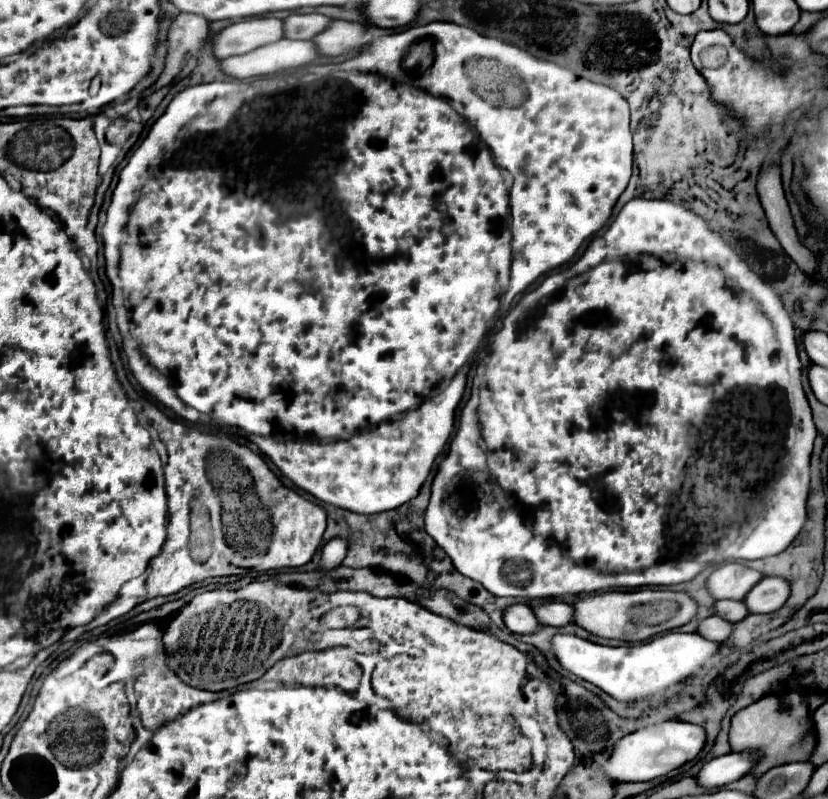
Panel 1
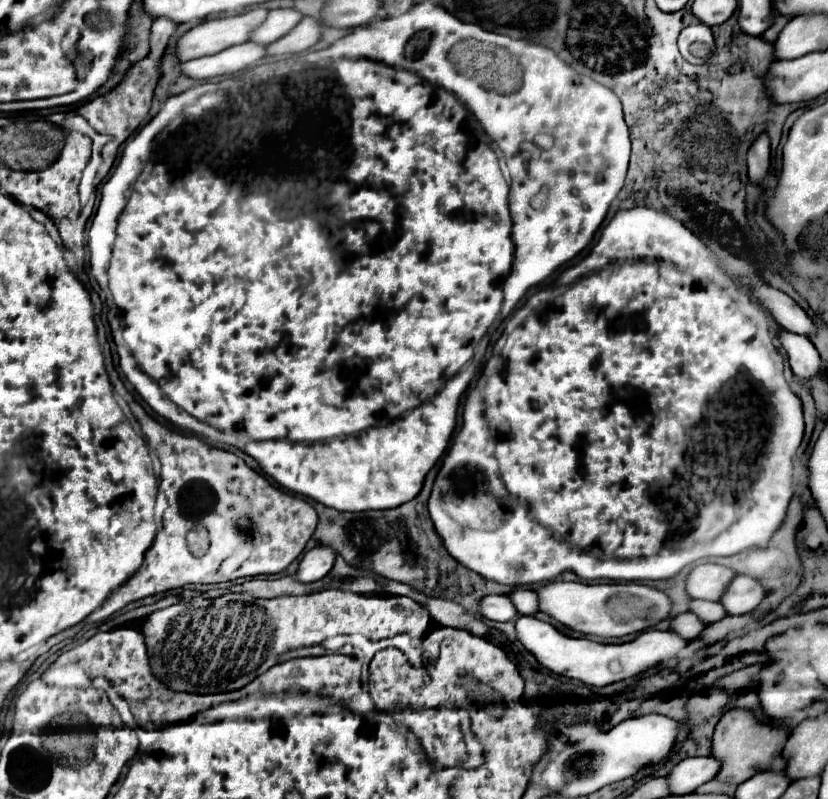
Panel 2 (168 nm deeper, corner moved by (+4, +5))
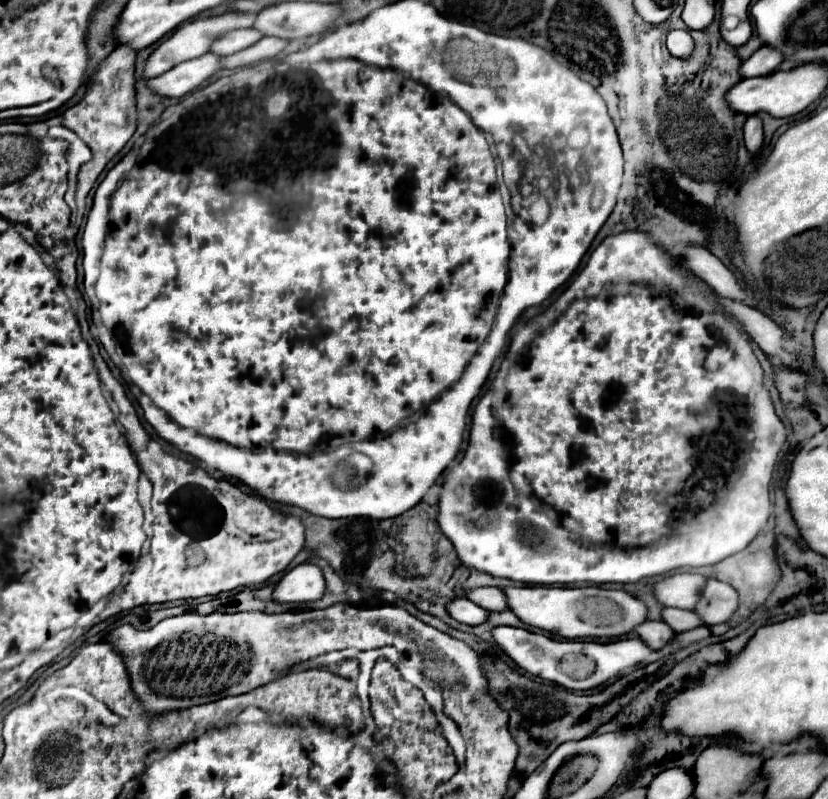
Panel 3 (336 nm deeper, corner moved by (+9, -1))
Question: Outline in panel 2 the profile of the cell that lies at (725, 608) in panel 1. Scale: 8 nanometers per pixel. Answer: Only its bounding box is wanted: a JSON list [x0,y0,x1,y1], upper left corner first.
[688,600,724,624]

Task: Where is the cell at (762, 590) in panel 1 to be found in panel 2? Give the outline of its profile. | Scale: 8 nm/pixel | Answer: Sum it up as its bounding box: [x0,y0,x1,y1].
[720,576,766,616]

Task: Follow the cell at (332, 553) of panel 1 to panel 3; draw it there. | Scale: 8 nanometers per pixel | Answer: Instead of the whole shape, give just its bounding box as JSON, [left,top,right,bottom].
[273,562,325,602]

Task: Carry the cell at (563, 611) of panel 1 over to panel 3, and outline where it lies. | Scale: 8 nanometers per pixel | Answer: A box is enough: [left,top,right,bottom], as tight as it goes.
[467,588,509,612]

